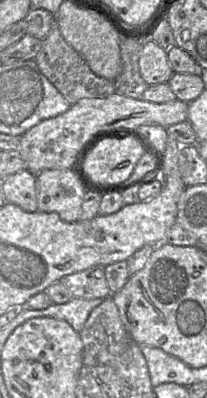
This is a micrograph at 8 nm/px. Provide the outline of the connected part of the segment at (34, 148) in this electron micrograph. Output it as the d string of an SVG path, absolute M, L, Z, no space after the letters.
M118 93L106 98L84 98L71 105L66 112L43 120L24 133L18 151L26 163L27 170L34 175L43 170L70 169L79 149L96 132L118 127L138 132L137 128L142 125L159 125L167 128L188 121L188 107L188 103L177 99L159 104Z

